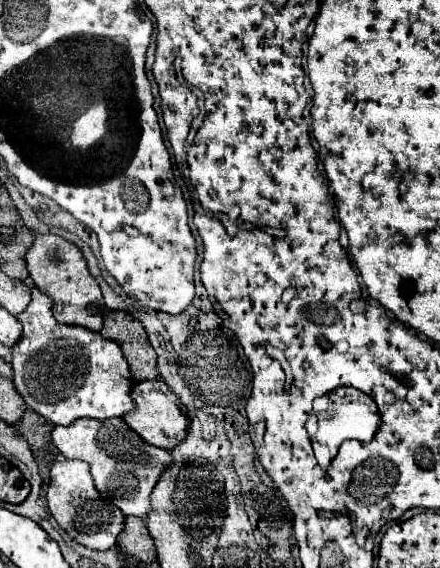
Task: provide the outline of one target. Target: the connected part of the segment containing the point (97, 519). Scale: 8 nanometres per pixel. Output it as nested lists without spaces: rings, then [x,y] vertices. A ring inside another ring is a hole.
[[[63,460],[51,466],[51,484],[47,490],[47,506],[57,520],[57,524],[79,544],[91,550],[109,550],[115,548],[119,532],[123,530],[125,514],[103,500],[93,486],[91,472],[87,462],[81,460]]]

